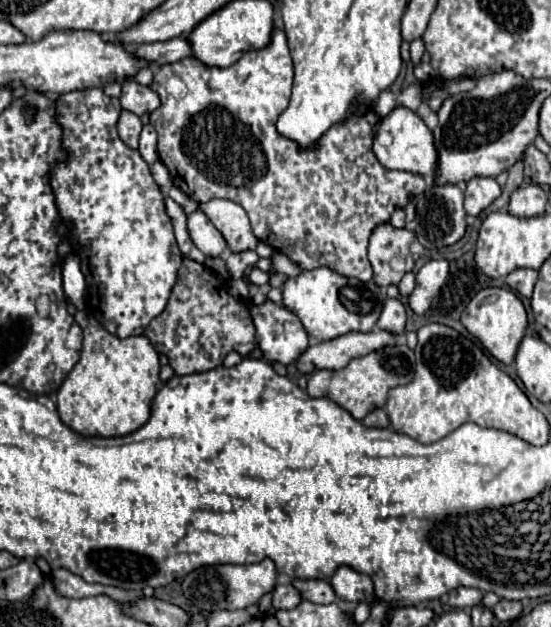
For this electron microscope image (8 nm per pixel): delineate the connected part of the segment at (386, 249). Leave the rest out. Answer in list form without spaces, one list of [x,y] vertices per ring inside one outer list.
[[[380,223],[374,227],[368,245],[368,261],[374,269],[374,283],[388,287],[398,283],[404,273],[412,271],[412,241],[414,233],[406,227],[396,229],[390,223]]]

